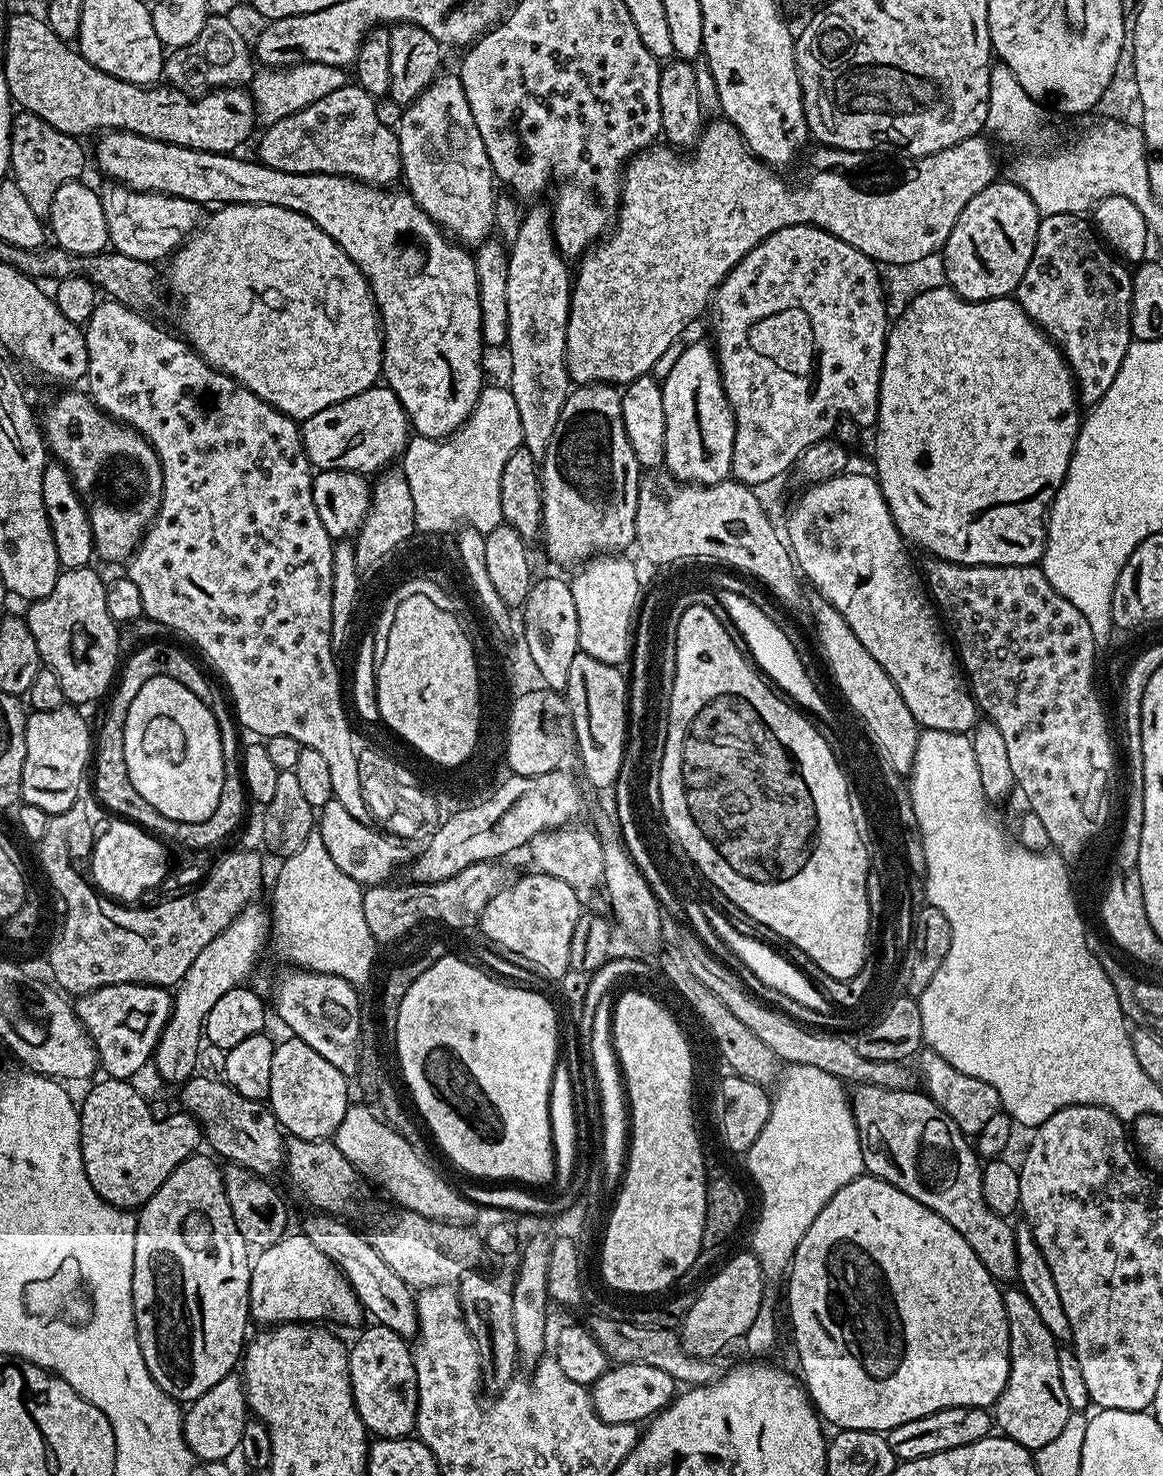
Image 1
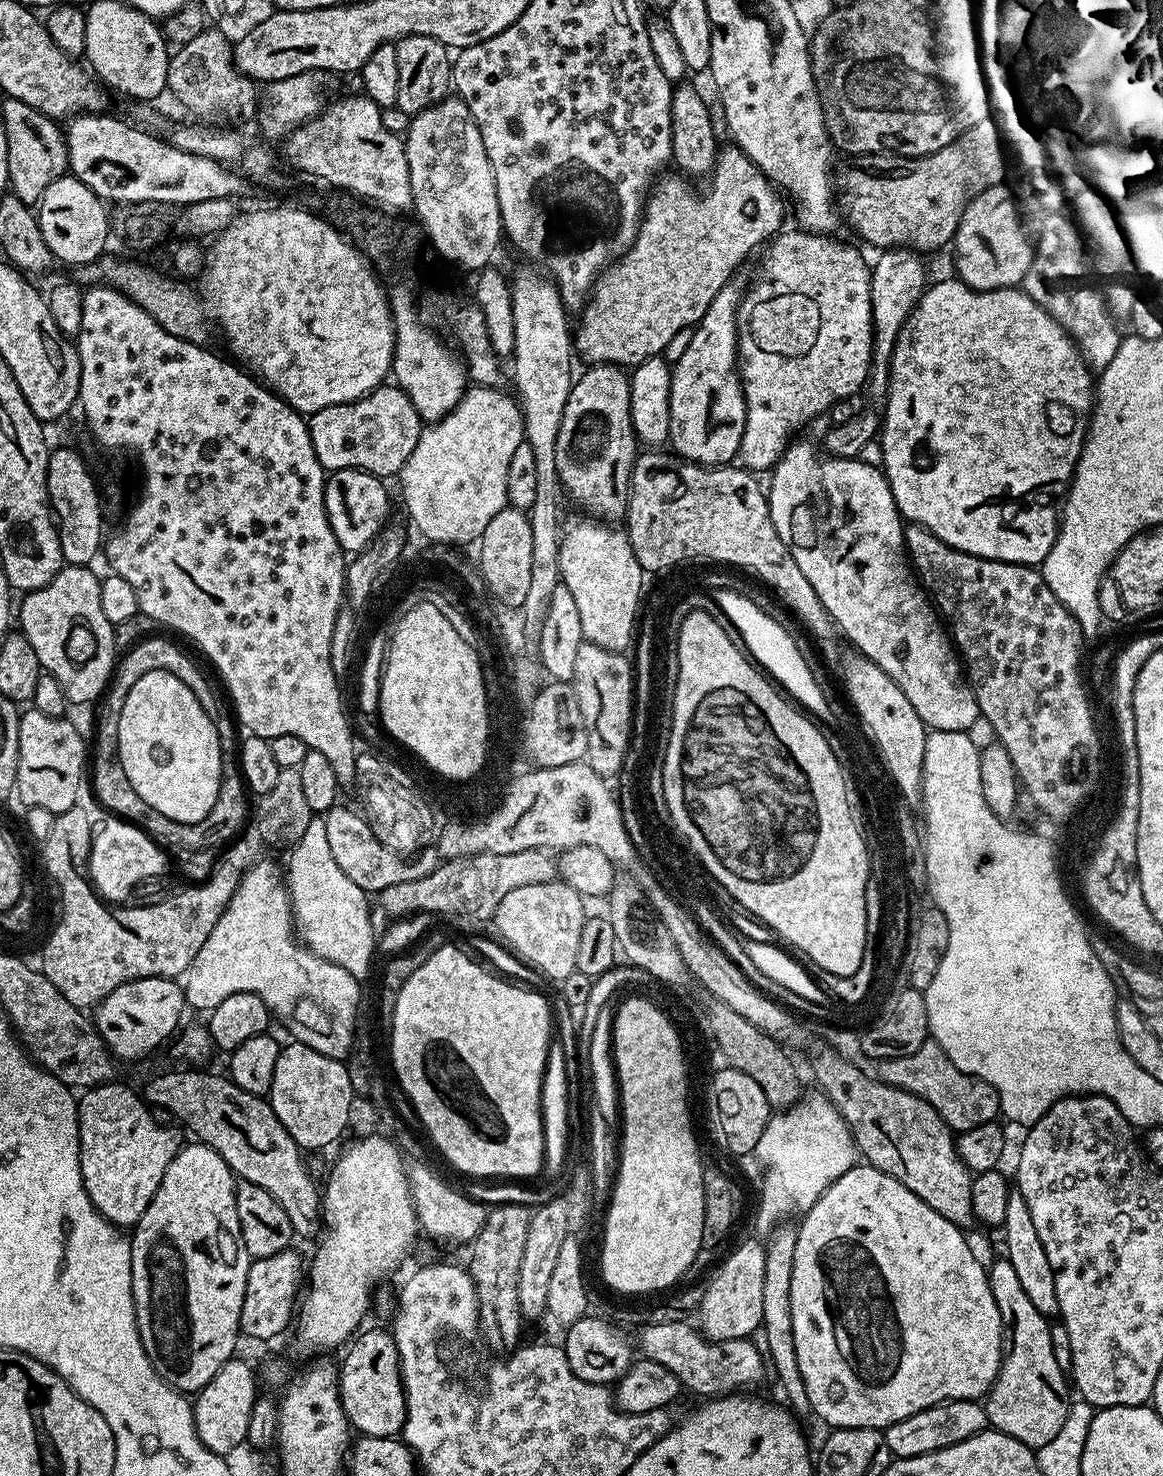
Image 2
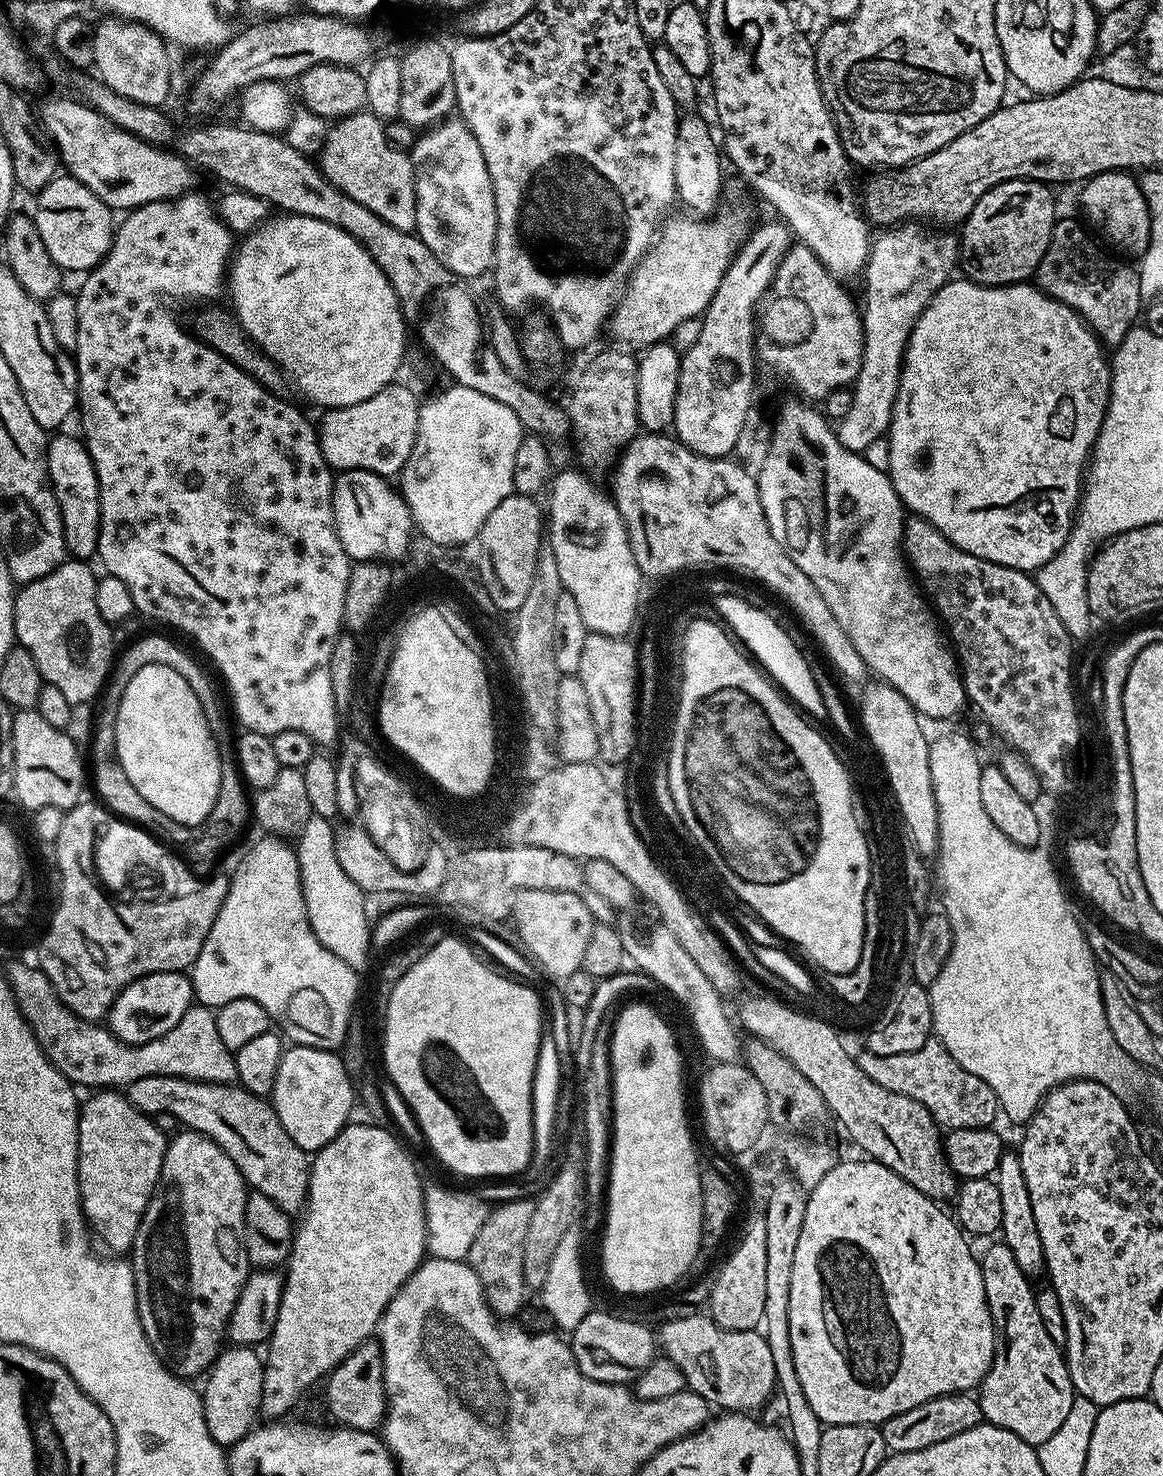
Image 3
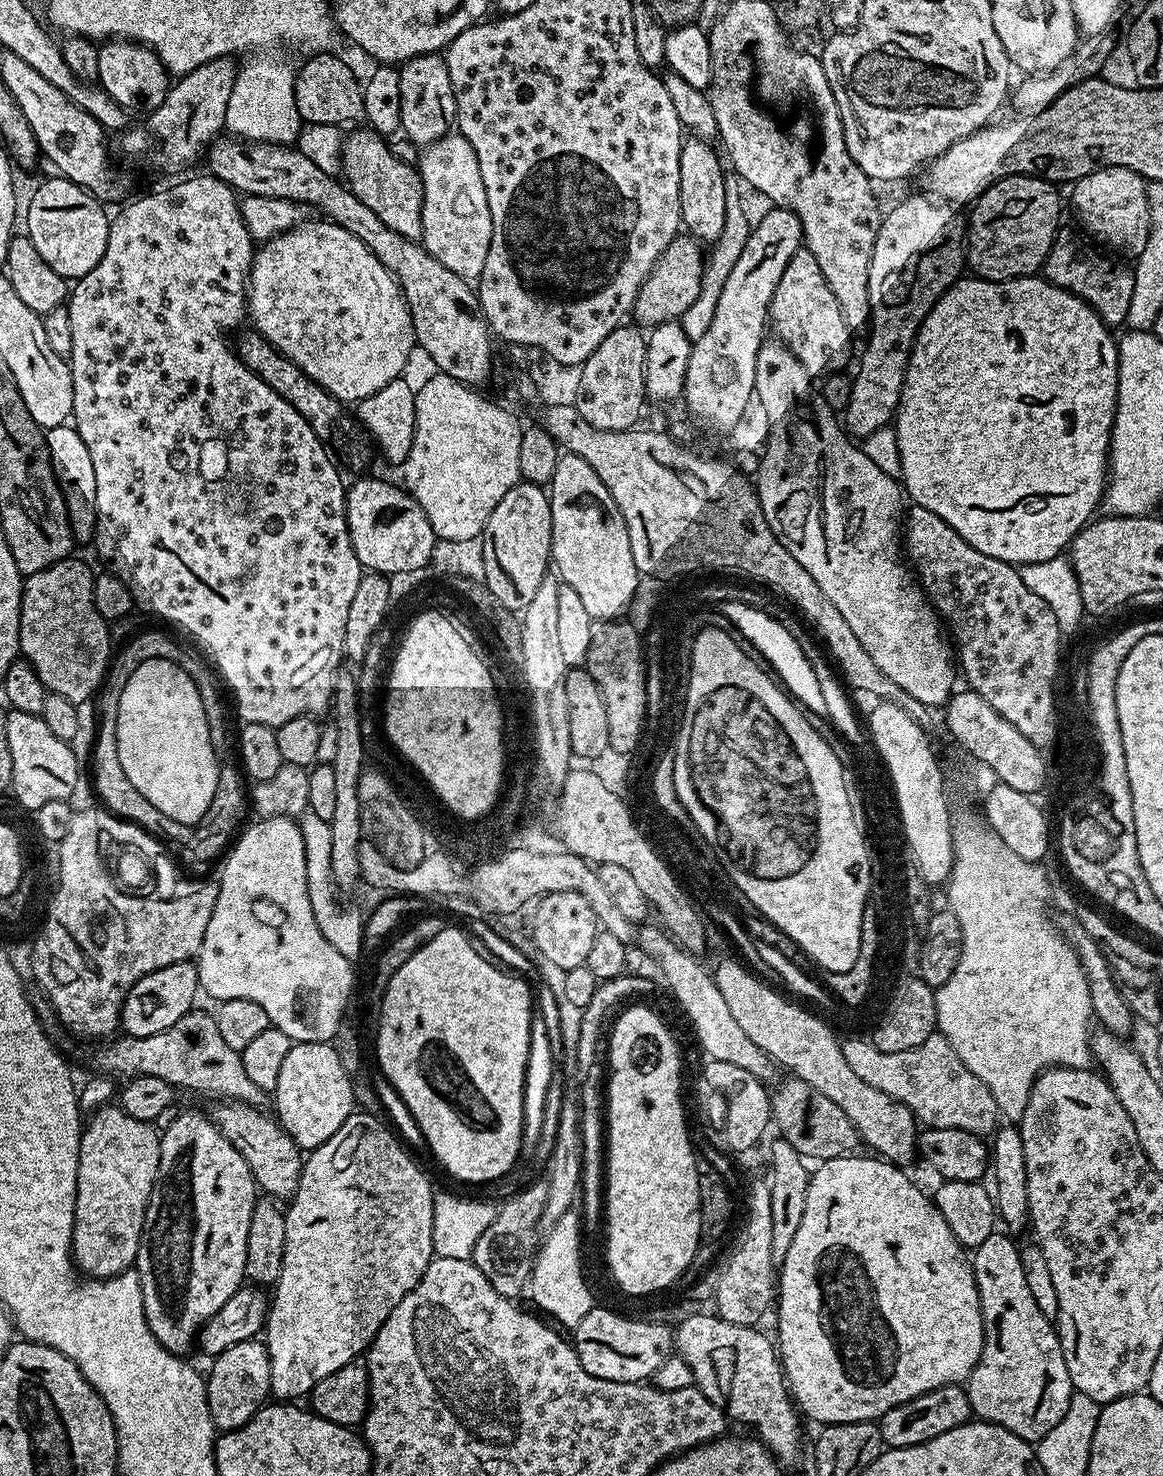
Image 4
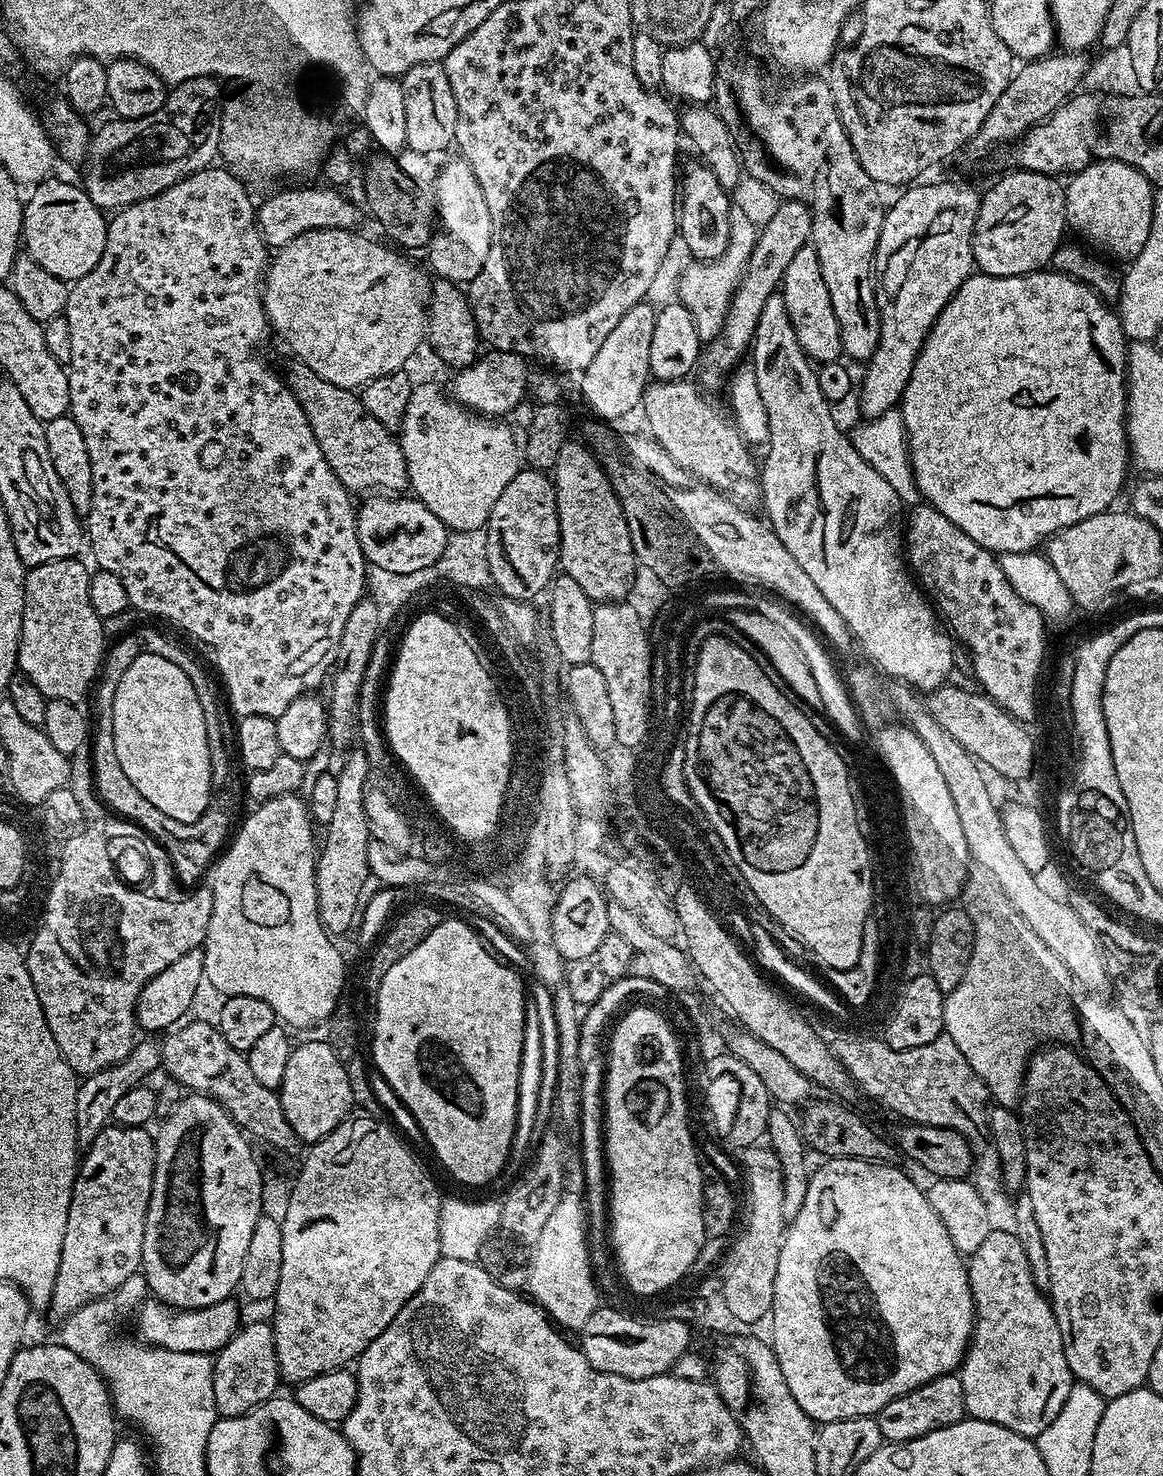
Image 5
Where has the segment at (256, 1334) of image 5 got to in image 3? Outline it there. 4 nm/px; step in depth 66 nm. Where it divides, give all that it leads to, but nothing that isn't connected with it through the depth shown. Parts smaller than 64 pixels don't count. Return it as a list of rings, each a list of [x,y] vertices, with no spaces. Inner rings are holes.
[[[228,1346],[212,1363],[207,1373],[208,1385],[202,1388],[206,1426],[221,1446],[237,1444],[257,1423],[262,1402],[262,1378],[264,1360],[255,1347]]]

